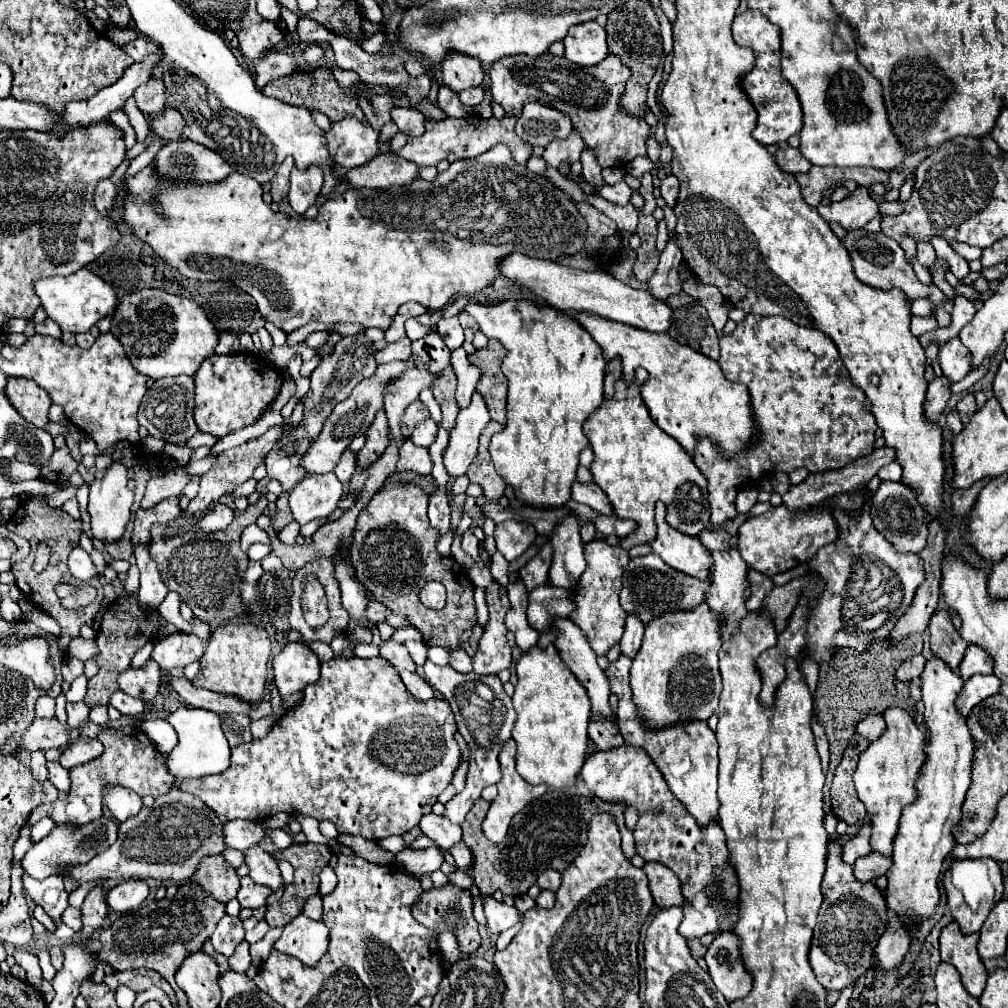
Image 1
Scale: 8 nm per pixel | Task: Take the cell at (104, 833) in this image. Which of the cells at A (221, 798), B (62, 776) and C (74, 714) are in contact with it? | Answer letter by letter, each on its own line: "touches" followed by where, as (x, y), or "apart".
A: apart
B: apart
C: apart

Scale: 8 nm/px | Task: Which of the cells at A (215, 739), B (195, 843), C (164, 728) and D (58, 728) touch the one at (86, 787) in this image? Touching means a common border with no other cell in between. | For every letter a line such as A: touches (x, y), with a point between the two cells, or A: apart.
A: touches (168, 769)
B: touches (166, 792)
C: touches (150, 740)
D: apart

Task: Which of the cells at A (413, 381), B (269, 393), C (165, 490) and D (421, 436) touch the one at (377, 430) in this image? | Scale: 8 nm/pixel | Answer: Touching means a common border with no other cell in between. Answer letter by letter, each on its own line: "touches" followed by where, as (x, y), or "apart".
A: touches (388, 424)
B: apart
C: apart
D: apart

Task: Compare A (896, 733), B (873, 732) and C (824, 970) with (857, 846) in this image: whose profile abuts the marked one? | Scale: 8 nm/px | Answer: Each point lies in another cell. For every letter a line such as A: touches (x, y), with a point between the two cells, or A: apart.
A: touches (870, 835)
B: apart
C: touches (843, 859)

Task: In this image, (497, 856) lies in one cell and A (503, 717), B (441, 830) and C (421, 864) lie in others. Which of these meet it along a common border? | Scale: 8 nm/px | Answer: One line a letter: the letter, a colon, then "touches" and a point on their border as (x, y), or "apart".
A: touches (468, 811)
B: touches (461, 832)
C: apart

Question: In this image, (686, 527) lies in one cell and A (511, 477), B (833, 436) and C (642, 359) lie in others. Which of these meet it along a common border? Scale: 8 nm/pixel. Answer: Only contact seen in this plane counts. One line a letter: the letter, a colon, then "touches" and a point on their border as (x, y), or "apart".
A: touches (586, 419)
B: touches (706, 487)
C: touches (649, 411)

